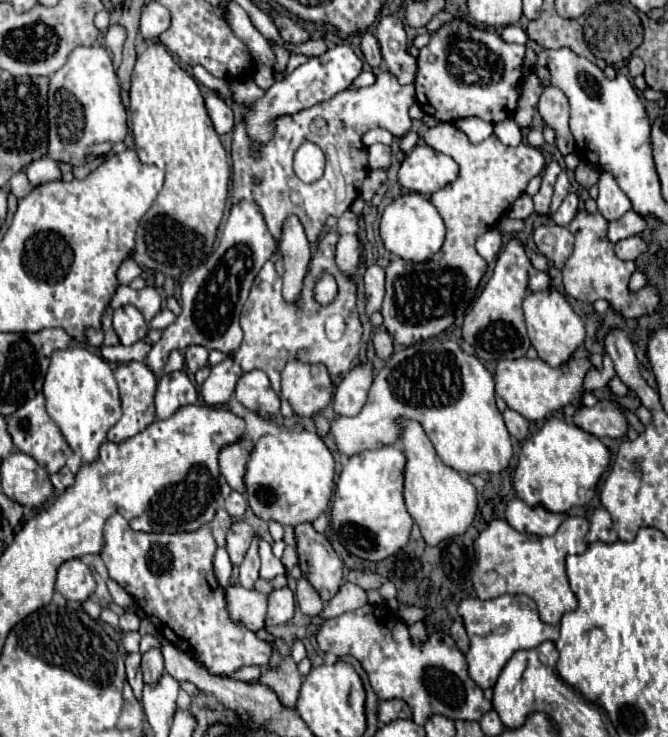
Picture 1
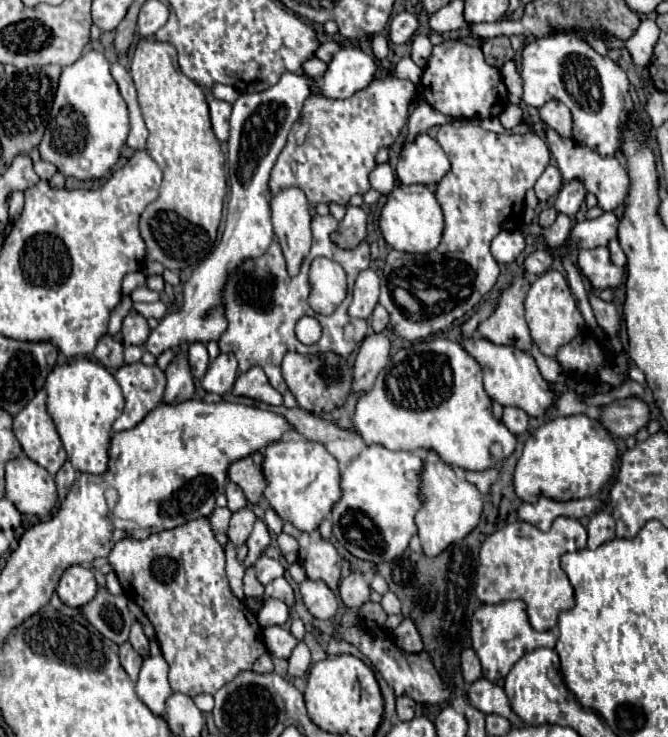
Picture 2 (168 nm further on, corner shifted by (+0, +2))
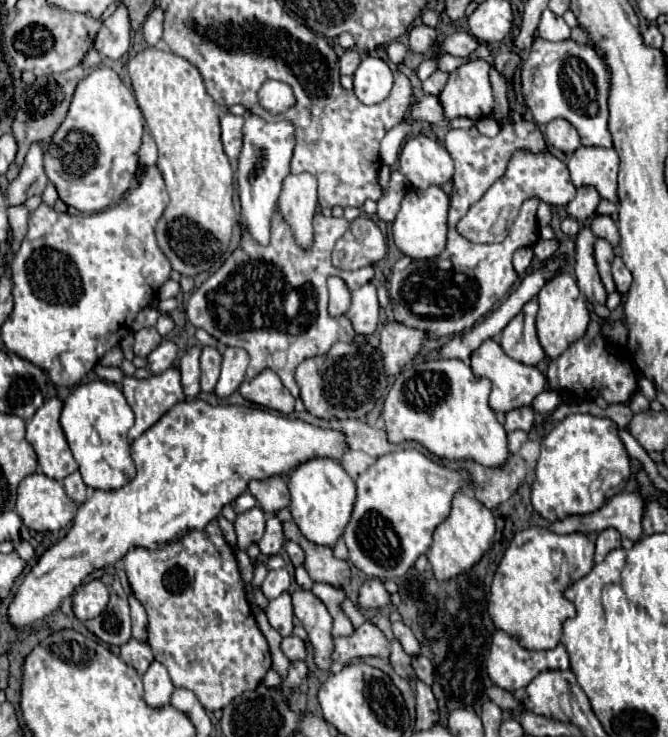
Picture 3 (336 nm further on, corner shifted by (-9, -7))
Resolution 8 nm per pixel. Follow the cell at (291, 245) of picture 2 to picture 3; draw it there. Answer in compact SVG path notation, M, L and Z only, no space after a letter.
M308 173L288 175L282 185L278 207L290 225L298 247L310 249L314 245L312 219L316 215L316 181Z

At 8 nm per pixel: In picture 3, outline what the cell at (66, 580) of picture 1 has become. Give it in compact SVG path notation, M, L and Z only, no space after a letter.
M100 579L82 583L72 597L72 609L80 621L98 617L106 609L106 603L108 603L108 589Z

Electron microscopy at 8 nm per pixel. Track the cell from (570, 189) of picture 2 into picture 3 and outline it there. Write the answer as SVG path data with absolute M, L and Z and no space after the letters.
M580 187L578 193L576 193L576 197L568 203L566 211L568 211L570 217L574 217L574 219L578 219L580 223L584 223L586 219L594 217L598 203L600 203L600 195L598 195L596 189Z

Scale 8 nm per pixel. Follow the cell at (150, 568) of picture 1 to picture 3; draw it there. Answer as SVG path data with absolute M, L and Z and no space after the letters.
M216 519L208 523L206 531L194 529L194 531L190 531L190 533L186 533L182 539L172 541L172 543L160 547L160 549L150 551L150 549L136 547L136 549L132 549L132 551L128 551L128 553L124 555L122 565L124 565L124 571L126 571L126 577L128 577L128 581L130 581L130 587L132 587L134 597L142 603L142 607L144 607L146 613L148 613L148 643L150 643L150 647L152 647L152 653L154 653L156 661L160 661L160 663L168 669L170 679L172 679L172 683L174 683L176 687L182 687L182 689L192 691L192 693L198 697L198 701L202 703L202 707L204 707L206 711L222 709L222 707L228 705L234 697L242 695L246 689L256 689L256 687L258 687L258 683L262 681L262 677L266 675L266 671L272 667L270 649L268 649L268 641L266 641L266 637L262 635L260 627L256 625L256 619L254 619L254 615L252 615L252 611L250 611L250 605L248 605L248 601L246 601L246 593L244 593L244 585L242 585L242 579L240 579L240 571L238 571L238 563L236 563L234 551L232 551L232 547L224 541L222 531L220 531Z

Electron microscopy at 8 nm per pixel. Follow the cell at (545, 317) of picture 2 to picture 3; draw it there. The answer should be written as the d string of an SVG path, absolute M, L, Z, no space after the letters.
M558 273L546 289L540 289L538 293L538 315L536 315L536 329L538 329L538 339L542 349L550 359L560 357L572 343L584 337L588 325L590 325L590 311L588 311L588 301L582 297L576 281L568 273Z

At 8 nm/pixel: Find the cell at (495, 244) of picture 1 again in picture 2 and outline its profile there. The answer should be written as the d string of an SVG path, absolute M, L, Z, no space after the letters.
M501 232L491 244L491 252L499 264L509 264L525 250L525 247L525 238L521 232Z

